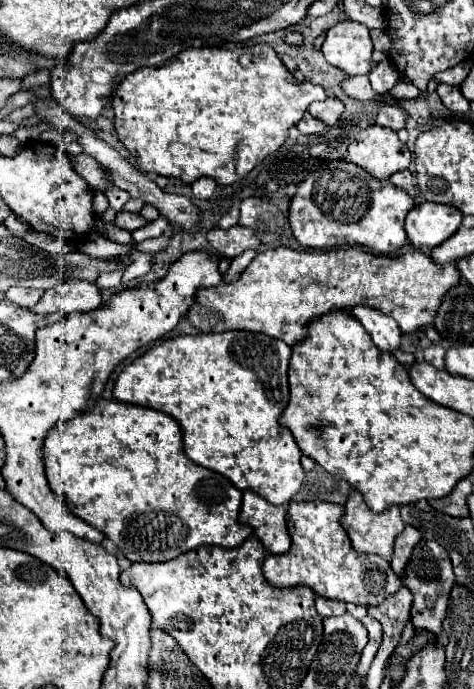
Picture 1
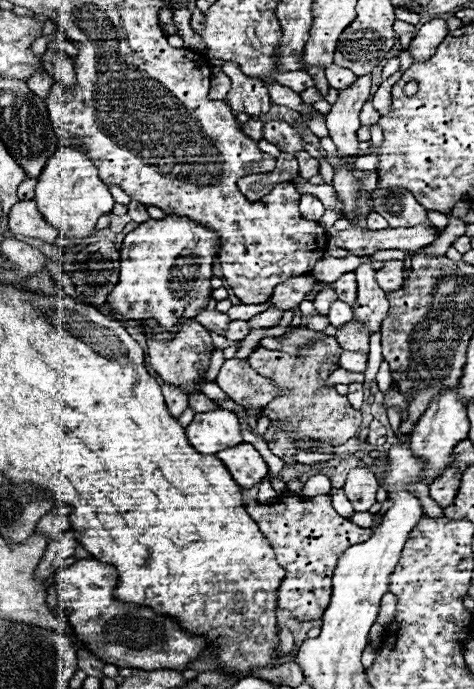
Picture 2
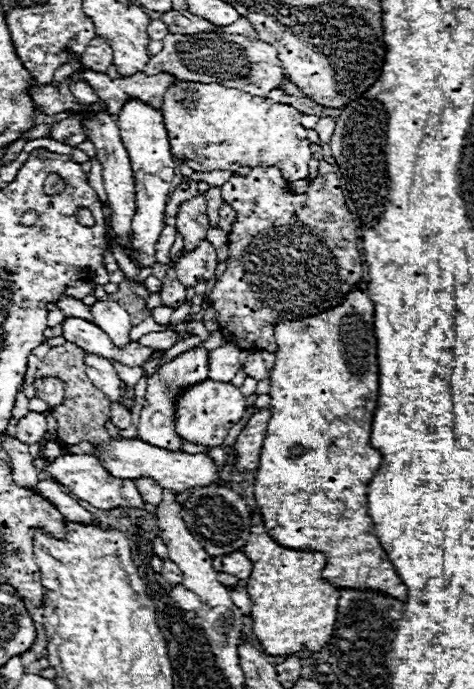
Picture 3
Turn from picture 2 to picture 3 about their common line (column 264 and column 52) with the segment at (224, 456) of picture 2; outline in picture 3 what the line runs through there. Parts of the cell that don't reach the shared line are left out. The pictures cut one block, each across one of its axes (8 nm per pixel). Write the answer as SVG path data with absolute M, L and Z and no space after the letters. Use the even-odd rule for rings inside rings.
M62 454L60 458L56 458L54 462L46 462L46 470L52 474L52 478L62 484L68 486L68 490L78 496L80 500L90 502L94 508L100 510L112 510L112 508L144 508L146 502L142 500L136 482L130 478L114 478L112 474L108 474L108 470L104 468L104 464L90 454Z

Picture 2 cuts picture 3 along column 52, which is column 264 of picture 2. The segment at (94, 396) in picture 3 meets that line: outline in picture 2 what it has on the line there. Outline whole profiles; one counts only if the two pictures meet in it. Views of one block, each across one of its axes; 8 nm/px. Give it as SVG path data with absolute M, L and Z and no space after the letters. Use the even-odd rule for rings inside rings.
M324 336L318 338L308 348L300 348L296 354L286 354L280 350L268 350L268 348L256 348L248 364L262 376L270 378L282 394L276 396L268 406L264 406L262 416L270 422L280 422L278 432L268 442L268 448L272 454L282 458L288 464L294 464L294 456L300 452L296 446L296 438L310 438L316 442L324 442L330 446L340 446L346 440L354 438L362 416L358 410L354 410L346 396L338 394L332 384L328 384L328 376L340 368L340 354L344 350L340 348L336 336Z

